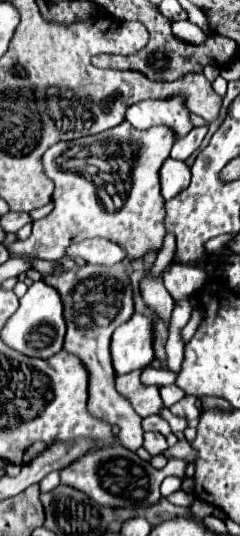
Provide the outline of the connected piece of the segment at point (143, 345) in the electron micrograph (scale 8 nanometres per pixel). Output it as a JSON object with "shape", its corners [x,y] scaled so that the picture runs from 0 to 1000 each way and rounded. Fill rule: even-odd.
{"shape":[[[558,586],[525,604],[492,608],[467,623],[467,683],[483,701],[550,690],[592,690],[642,672],[633,653],[633,597]]]}

